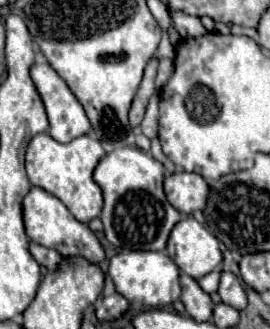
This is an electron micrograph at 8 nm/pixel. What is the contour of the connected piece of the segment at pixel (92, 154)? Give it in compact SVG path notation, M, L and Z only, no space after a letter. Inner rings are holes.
M40 133L30 141L28 151L26 151L28 179L34 187L40 187L52 193L54 197L58 197L78 221L88 223L100 215L102 203L104 203L102 189L92 179L92 173L104 155L106 151L102 143L98 139L92 139L90 135L76 137L70 143L58 143L48 133Z

